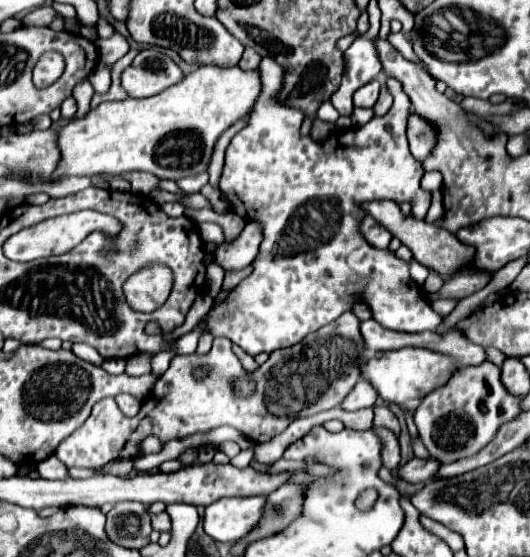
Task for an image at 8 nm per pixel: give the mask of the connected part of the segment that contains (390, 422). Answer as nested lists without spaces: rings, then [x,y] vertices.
[[[383,405],[381,407],[375,407],[375,421],[373,421],[373,425],[393,429],[399,435],[399,421],[393,415],[393,411],[389,411],[389,407],[383,407]]]

